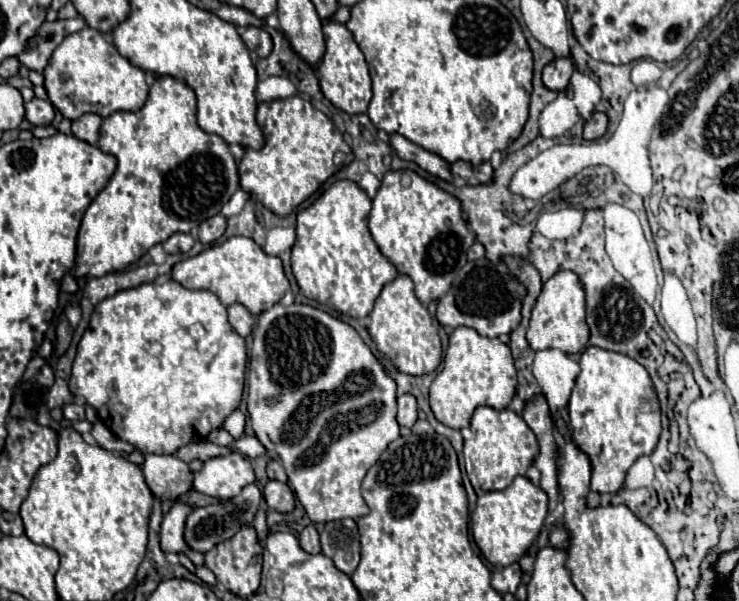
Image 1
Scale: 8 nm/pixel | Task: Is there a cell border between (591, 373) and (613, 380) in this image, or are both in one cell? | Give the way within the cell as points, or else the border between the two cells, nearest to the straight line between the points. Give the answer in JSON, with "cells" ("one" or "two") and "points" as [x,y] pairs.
{"cells":"one","points":[[599,383]]}

